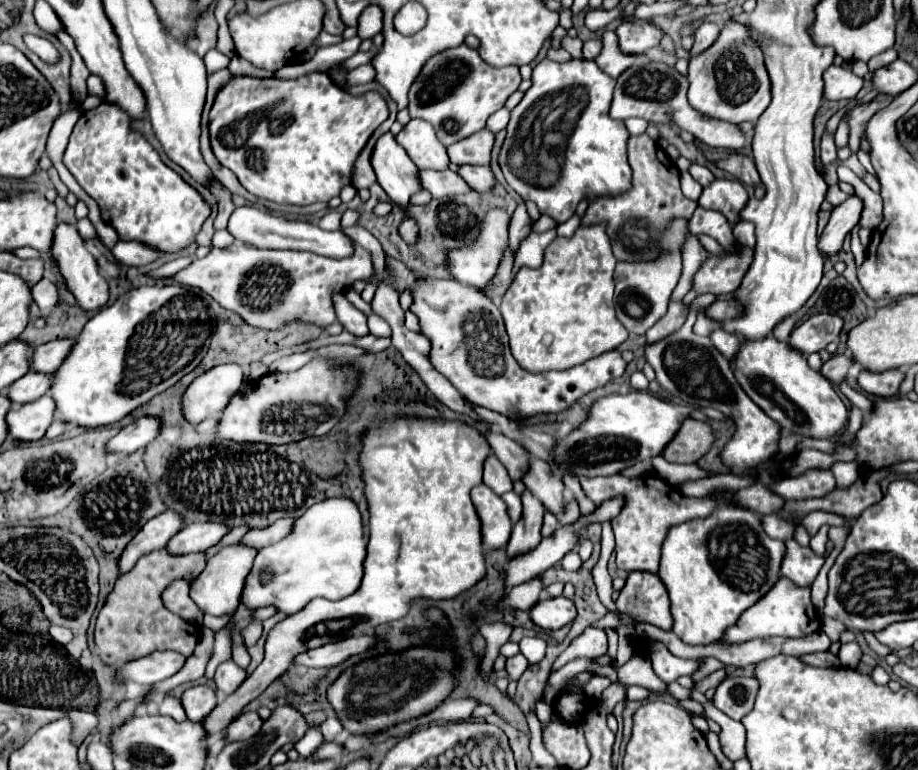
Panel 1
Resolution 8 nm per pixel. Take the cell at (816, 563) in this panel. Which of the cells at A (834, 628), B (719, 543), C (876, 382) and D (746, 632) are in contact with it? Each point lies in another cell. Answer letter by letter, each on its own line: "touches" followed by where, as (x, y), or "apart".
A: apart
B: touches (782, 557)
C: apart
D: touches (794, 581)

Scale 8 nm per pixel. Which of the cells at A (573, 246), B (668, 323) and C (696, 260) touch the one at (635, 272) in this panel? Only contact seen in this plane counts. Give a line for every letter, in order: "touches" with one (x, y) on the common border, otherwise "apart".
A: touches (613, 304)
B: touches (660, 317)
C: touches (681, 265)

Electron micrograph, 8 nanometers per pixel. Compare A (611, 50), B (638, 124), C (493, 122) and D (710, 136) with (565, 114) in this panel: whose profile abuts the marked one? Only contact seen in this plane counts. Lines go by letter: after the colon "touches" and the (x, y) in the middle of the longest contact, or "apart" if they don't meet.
A: touches (603, 70)
B: touches (625, 127)
C: touches (509, 119)
D: touches (609, 104)

